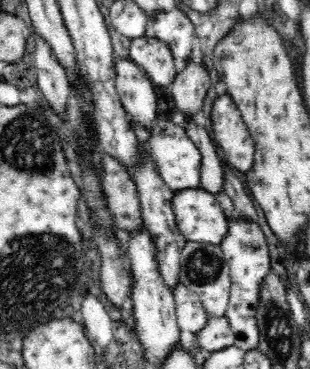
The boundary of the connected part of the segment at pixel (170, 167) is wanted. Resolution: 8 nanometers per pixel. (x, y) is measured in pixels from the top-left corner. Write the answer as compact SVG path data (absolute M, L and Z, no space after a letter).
M159 114L148 138L149 153L161 178L173 191L200 187L200 166L202 156L198 146L188 137L186 130L174 124L167 114Z

